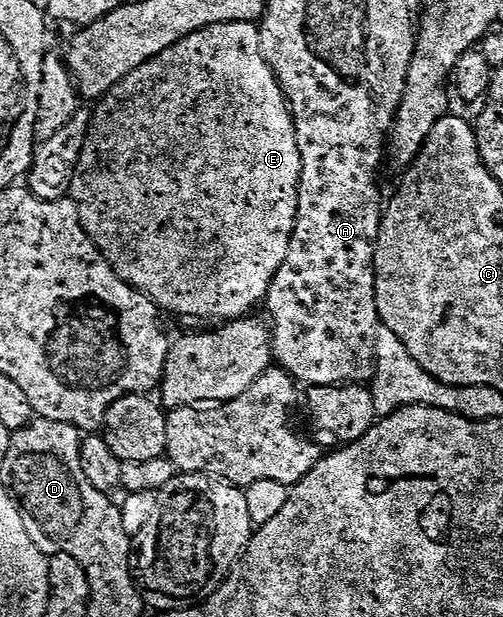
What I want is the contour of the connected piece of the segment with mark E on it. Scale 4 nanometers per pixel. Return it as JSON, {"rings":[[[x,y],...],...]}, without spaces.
{"rings":[[[254,22],[217,24],[207,26],[201,32],[193,32],[193,36],[185,36],[185,40],[173,44],[125,76],[125,80],[116,84],[98,106],[93,114],[87,143],[81,152],[81,160],[75,169],[75,177],[69,187],[87,235],[107,257],[112,268],[132,288],[147,295],[160,311],[167,313],[168,310],[171,314],[189,318],[217,318],[219,322],[248,315],[251,308],[266,299],[269,284],[285,260],[288,240],[296,222],[296,208],[299,206],[301,172],[300,149],[297,148],[291,109],[287,107],[287,95],[259,50],[258,25]]]}

